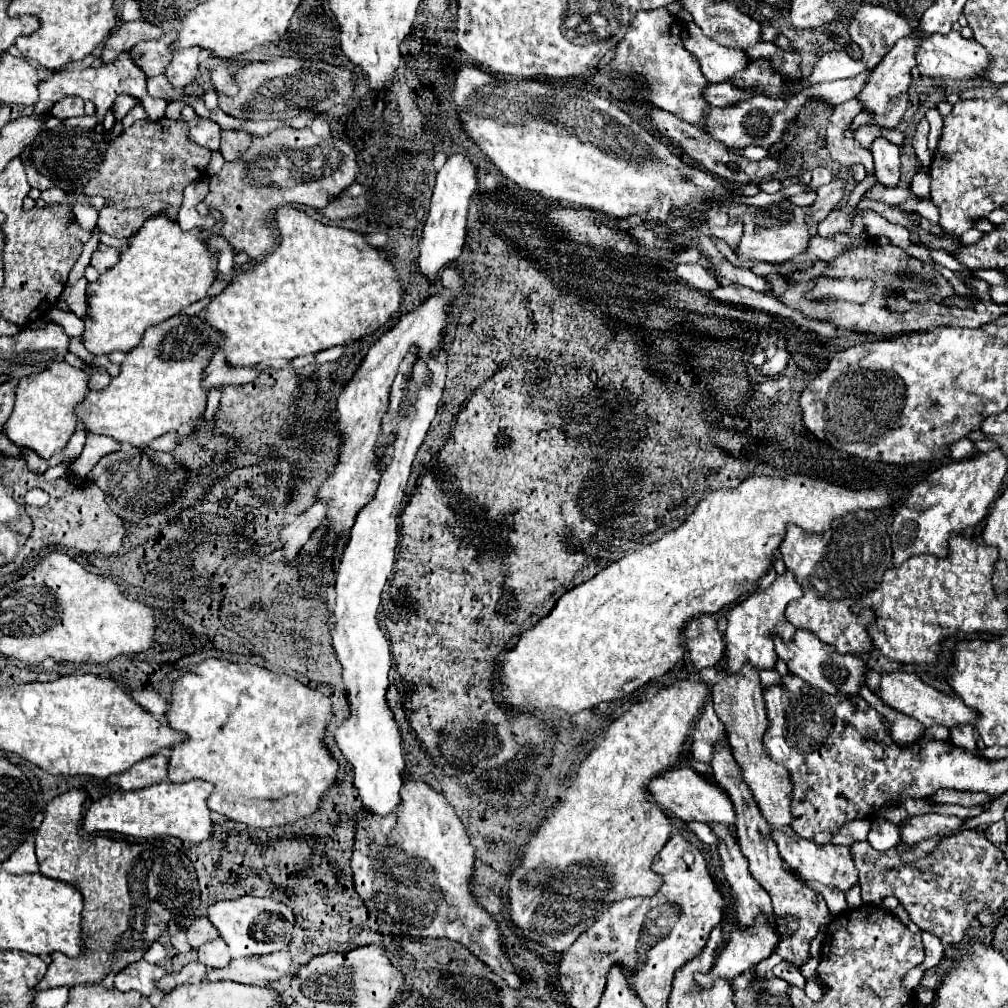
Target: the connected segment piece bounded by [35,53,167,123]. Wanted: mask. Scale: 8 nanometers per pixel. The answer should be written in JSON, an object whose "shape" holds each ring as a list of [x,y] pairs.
{"shape":[[[121,53],[117,57],[117,61],[113,63],[105,63],[101,67],[87,67],[87,69],[63,69],[63,71],[57,71],[55,75],[51,75],[47,81],[41,81],[39,83],[39,101],[35,103],[35,111],[41,115],[41,113],[47,113],[59,99],[67,97],[67,95],[77,95],[81,97],[83,101],[95,101],[95,111],[99,118],[98,123],[103,123],[103,115],[109,111],[109,107],[113,105],[113,101],[117,99],[119,93],[125,93],[125,95],[131,95],[135,99],[139,99],[149,115],[149,121],[157,121],[157,119],[163,119],[165,115],[165,101],[163,99],[153,99],[147,95],[147,89],[145,89],[145,73],[131,61],[129,53]]]}

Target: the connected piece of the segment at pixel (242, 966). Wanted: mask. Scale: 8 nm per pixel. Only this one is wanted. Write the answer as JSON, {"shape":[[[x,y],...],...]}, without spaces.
{"shape":[[[285,951],[271,953],[271,955],[255,955],[255,957],[245,957],[245,959],[231,959],[231,965],[223,969],[209,969],[207,971],[207,981],[235,981],[235,983],[247,983],[247,985],[265,985],[269,981],[277,981],[285,977],[291,969],[291,955]]]}

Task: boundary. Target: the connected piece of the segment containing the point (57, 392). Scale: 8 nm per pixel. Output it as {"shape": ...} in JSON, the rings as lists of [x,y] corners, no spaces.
{"shape":[[[63,361],[53,363],[41,373],[27,375],[15,387],[13,411],[3,425],[3,433],[7,435],[7,439],[11,439],[11,443],[19,445],[21,449],[31,449],[39,457],[49,459],[55,451],[63,449],[67,445],[67,439],[75,433],[75,405],[83,401],[87,391],[87,373]]]}

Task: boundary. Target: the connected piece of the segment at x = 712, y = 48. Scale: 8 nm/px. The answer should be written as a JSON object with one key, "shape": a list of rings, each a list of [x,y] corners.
{"shape":[[[695,23],[683,25],[683,47],[699,61],[703,77],[707,77],[709,83],[725,83],[749,63],[749,57],[741,49],[727,49],[711,41]]]}

